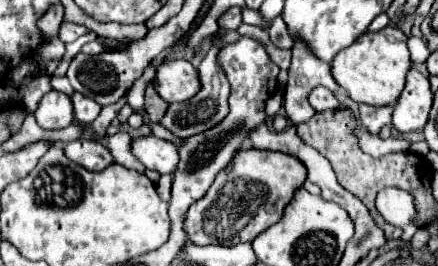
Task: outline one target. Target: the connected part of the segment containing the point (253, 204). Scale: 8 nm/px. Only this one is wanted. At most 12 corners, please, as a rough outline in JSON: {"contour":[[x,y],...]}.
{"contour":[[244,149],[188,209],[194,245],[254,241],[304,165]]}

